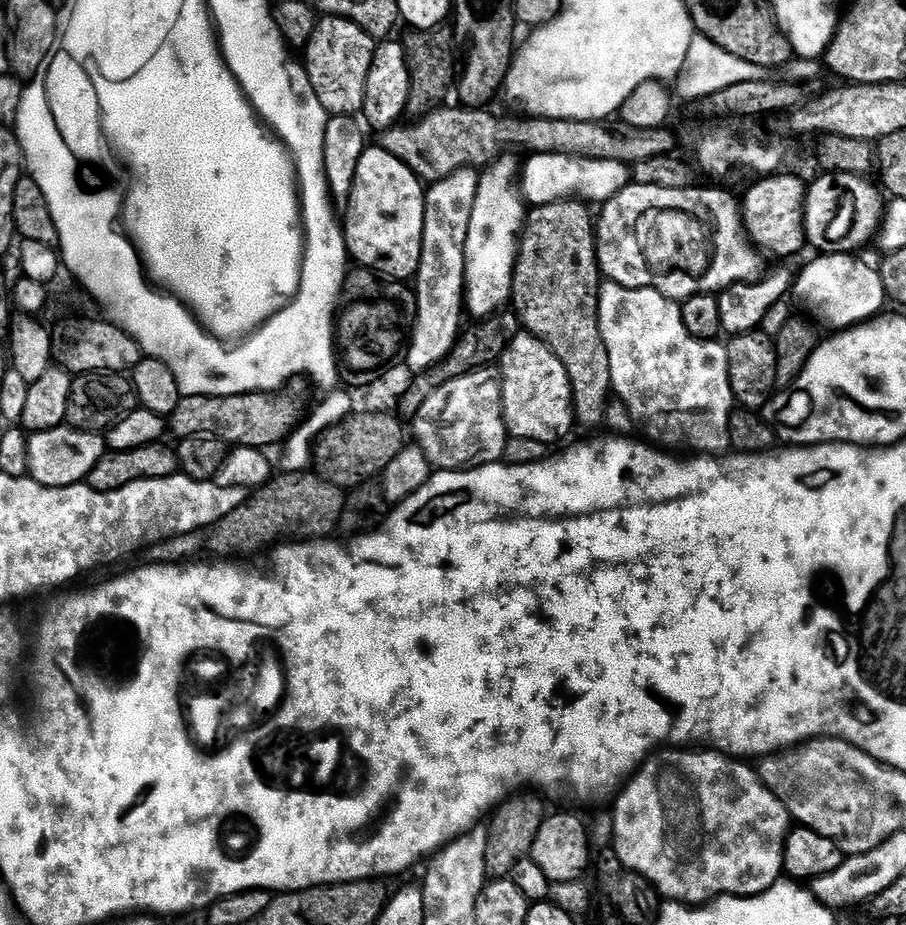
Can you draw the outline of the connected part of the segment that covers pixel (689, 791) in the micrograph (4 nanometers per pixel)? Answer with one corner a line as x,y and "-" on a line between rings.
664,750
644,761
640,771
625,783
622,791
615,797
616,817
612,820
612,840
616,843
616,856
623,867
643,876
661,897
685,906
703,906
721,896
757,896
781,879
784,868
784,840
790,831
790,817
781,802
760,780
755,771
747,768
747,763
737,762
723,752
700,750

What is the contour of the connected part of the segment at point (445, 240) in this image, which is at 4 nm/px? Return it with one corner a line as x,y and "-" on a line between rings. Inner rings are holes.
468,230
424,232
423,254
416,275
416,322
404,362
414,374
426,372
448,356
460,337
460,316
464,314
464,248

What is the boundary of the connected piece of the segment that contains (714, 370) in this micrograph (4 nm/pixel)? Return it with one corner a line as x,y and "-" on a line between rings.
611,282
601,283
598,289
596,302
596,325
600,331
600,341
604,344
604,352
608,356
608,369
612,379
611,391
620,395
622,403
628,407
628,412
636,420
641,420
649,428
647,439
653,445
664,450
680,450
685,448
688,454
724,454
729,451
731,434
729,424
734,413
734,397
730,386
730,374
728,373
728,349
719,339
702,340
688,332
683,324
683,310
677,301
658,294
653,288
627,288
621,284

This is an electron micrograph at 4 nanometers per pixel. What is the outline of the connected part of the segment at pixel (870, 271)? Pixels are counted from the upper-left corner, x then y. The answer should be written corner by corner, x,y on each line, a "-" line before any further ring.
820,254
815,258
817,260
810,261
794,280
794,295
808,307
807,315
813,321
821,320
832,328
828,330
843,330
881,315
886,293
880,273
873,265
871,268
863,264
852,254

